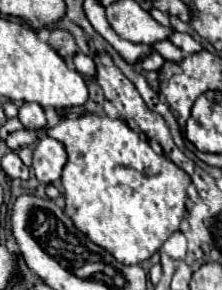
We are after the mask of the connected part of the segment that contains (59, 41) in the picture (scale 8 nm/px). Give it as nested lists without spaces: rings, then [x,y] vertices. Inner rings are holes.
[[[52,29],[48,45],[60,55],[60,57],[72,57],[78,53],[78,45],[74,41],[74,37],[68,31],[62,29]]]

